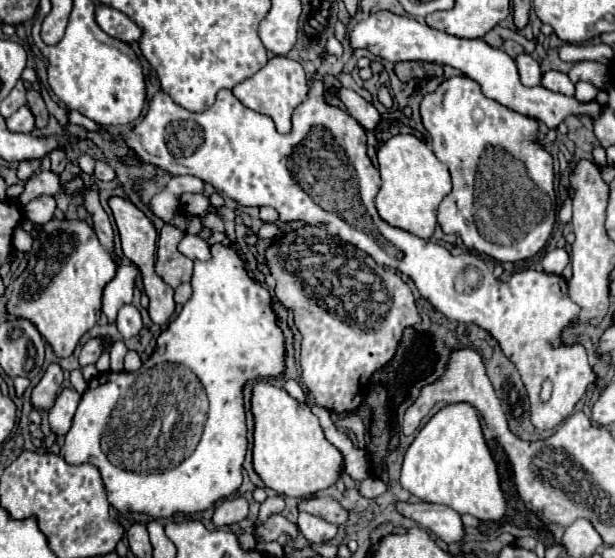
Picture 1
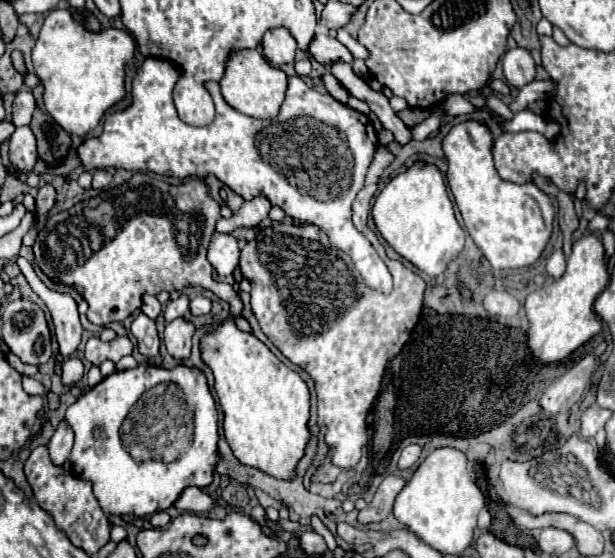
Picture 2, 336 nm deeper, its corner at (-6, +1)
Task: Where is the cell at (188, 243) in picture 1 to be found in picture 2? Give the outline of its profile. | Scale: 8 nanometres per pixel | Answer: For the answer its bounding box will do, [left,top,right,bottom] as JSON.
[207,233,239,277]

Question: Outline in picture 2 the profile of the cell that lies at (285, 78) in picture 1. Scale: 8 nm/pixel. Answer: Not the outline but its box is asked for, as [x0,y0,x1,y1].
[221,49,289,119]

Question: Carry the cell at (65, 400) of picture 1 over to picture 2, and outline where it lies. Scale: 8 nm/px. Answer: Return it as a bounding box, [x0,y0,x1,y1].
[47,419,73,465]

